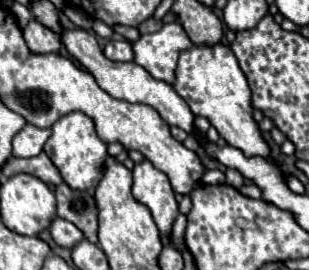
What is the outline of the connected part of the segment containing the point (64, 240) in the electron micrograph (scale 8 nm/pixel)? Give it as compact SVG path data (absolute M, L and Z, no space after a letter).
M53 218L49 232L51 232L53 240L63 248L73 248L75 244L79 244L85 238L83 232L79 228L75 228L75 224L69 224L63 218Z

